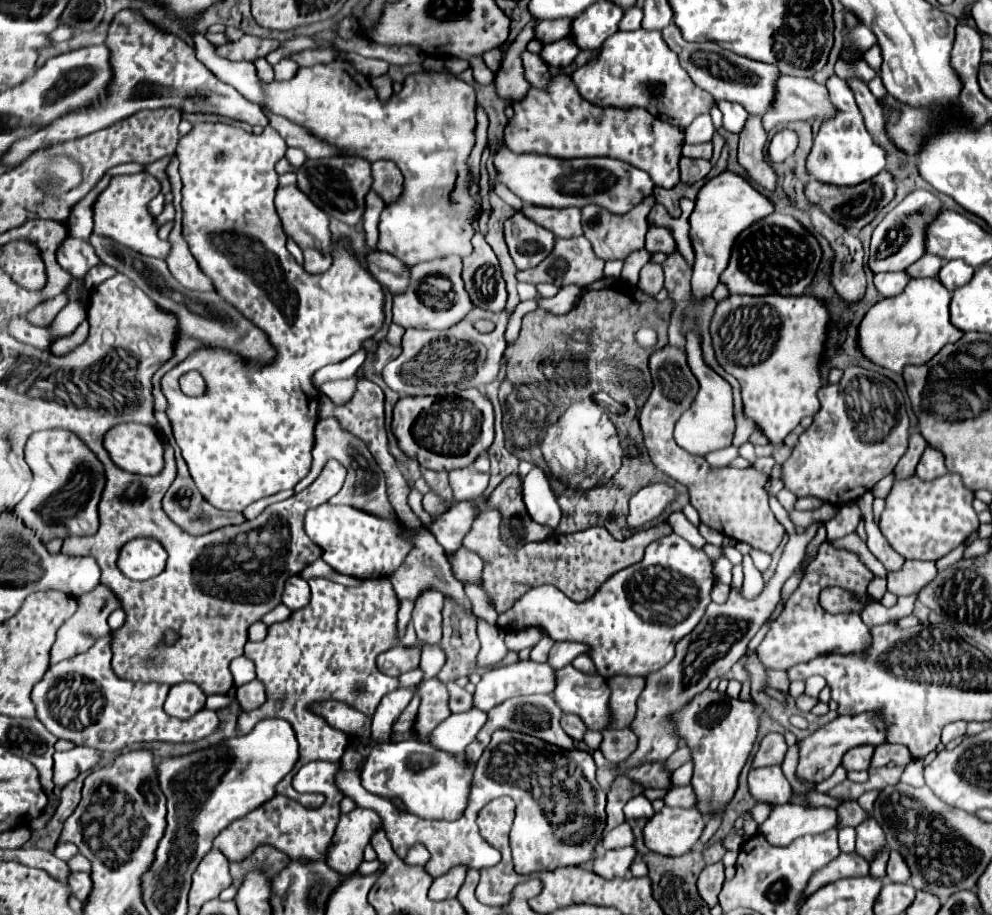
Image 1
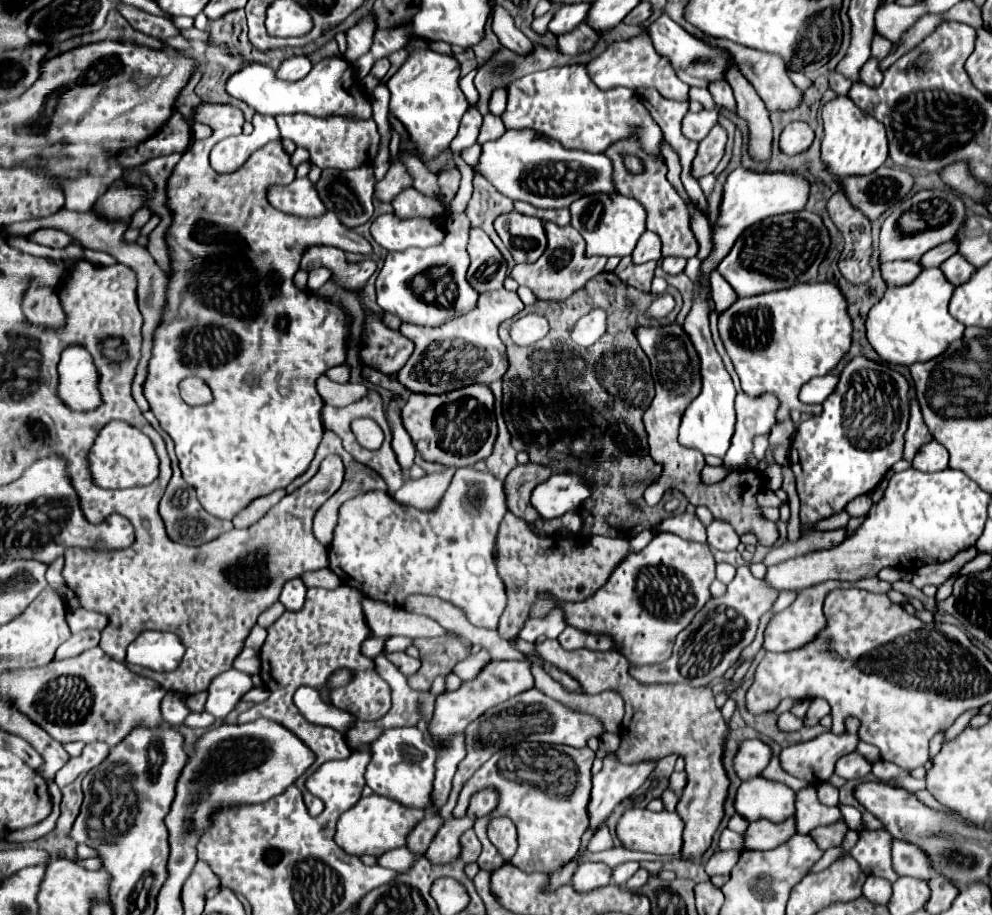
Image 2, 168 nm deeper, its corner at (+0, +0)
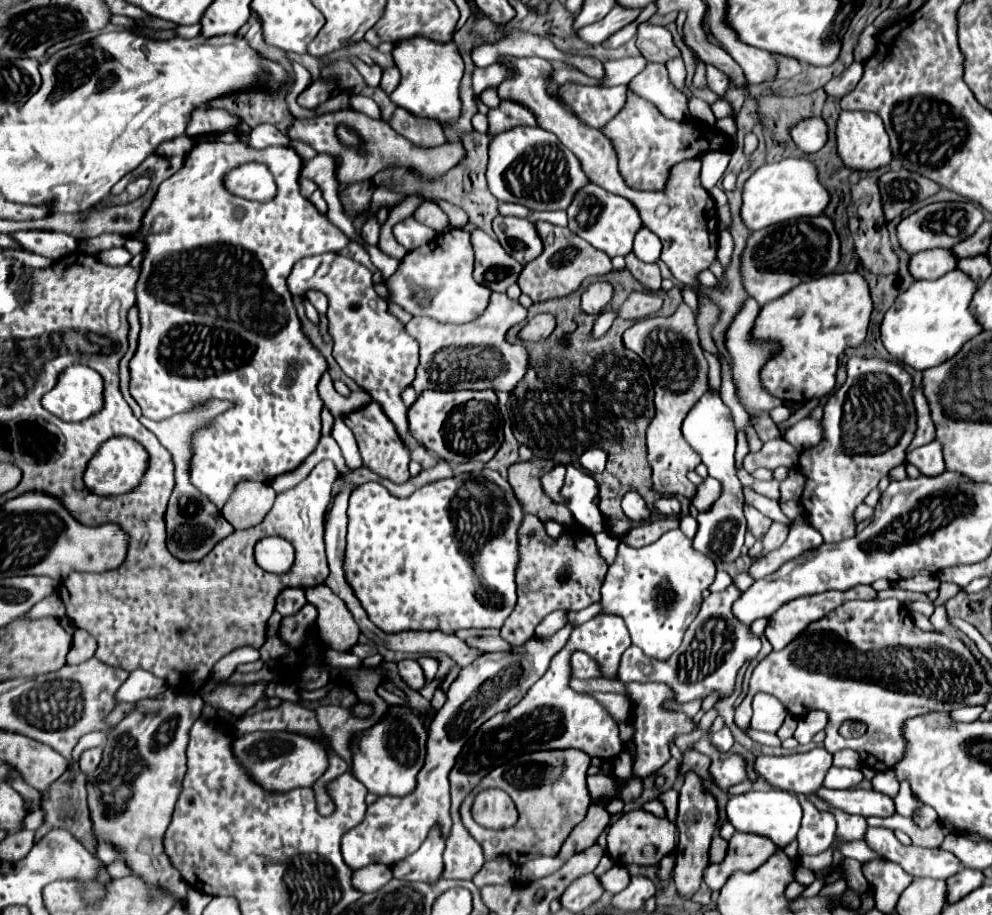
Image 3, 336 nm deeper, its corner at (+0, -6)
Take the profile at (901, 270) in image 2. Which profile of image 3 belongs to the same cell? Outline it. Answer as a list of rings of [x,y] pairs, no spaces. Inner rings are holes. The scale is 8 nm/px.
[[[933,248],[925,252],[917,252],[909,258],[909,270],[915,280],[931,280],[947,274],[957,264],[957,258],[951,254],[951,250]]]

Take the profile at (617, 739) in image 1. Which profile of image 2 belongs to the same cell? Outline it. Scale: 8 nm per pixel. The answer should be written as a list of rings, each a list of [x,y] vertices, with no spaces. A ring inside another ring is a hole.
[[[557,640],[535,644],[535,650],[545,662],[577,678],[583,692],[599,694],[603,690],[615,690],[623,696],[625,720],[621,728],[621,746],[617,750],[619,762],[657,762],[673,752],[685,758],[687,786],[677,804],[677,814],[685,822],[681,854],[685,860],[699,860],[711,846],[713,834],[721,824],[723,802],[729,788],[729,778],[721,764],[723,740],[729,726],[725,726],[721,710],[715,706],[713,692],[709,688],[693,688],[687,684],[641,684],[629,674],[629,662],[615,650],[563,650]]]

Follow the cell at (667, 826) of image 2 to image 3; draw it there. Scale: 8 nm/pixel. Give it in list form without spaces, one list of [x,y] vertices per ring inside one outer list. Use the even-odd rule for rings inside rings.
[[[631,810],[621,814],[607,832],[607,852],[617,864],[657,866],[663,856],[669,856],[677,846],[677,828],[667,818],[657,818],[645,810]]]

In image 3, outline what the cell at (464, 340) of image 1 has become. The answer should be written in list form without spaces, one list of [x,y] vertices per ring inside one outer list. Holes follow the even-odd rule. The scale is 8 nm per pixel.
[[[495,292],[495,298],[489,300],[489,306],[485,308],[483,316],[479,316],[479,320],[467,322],[467,324],[439,324],[437,320],[429,320],[429,318],[411,318],[405,328],[407,334],[413,336],[419,342],[419,366],[417,366],[417,376],[413,380],[413,390],[419,394],[423,390],[439,390],[439,392],[449,392],[449,390],[501,390],[501,392],[511,392],[517,382],[523,378],[525,370],[527,370],[527,350],[523,348],[523,344],[513,346],[507,344],[505,334],[513,324],[519,324],[521,320],[525,320],[527,310],[517,302],[507,298],[507,294],[499,294]]]

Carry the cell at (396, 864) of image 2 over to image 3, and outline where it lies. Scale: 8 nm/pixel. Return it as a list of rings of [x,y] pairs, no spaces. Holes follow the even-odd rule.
[[[433,826],[429,830],[427,840],[421,844],[417,852],[407,856],[399,864],[391,866],[395,878],[403,878],[411,882],[417,882],[417,880],[435,882],[443,870],[443,860],[441,860],[443,848],[445,848],[445,840],[443,840],[441,828]]]

